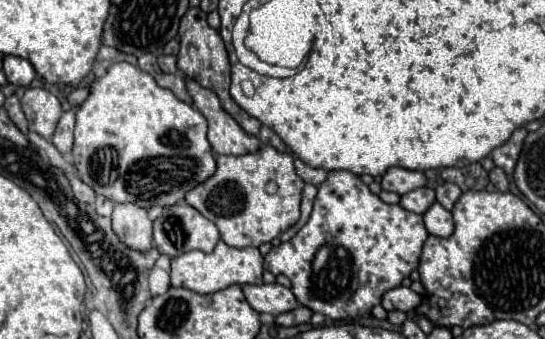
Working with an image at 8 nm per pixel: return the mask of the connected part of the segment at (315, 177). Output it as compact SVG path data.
M295 159L295 171L297 175L305 181L305 183L311 183L315 187L319 187L325 179L327 179L327 171L323 169L313 169L309 165L305 165L301 159Z

